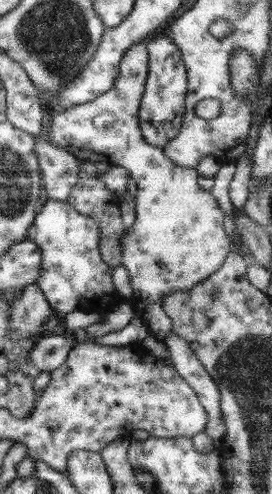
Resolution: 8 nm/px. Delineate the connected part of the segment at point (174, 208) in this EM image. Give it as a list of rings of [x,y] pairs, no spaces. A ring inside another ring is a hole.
[[[145,42],[132,45],[123,55],[119,66],[119,75],[113,87],[103,95],[84,104],[75,104],[63,113],[52,117],[52,127],[49,126],[47,141],[68,151],[79,160],[91,162],[107,161],[113,166],[123,166],[129,170],[130,177],[136,183],[135,198],[136,218],[130,232],[120,237],[122,258],[120,268],[130,273],[136,319],[143,320],[151,331],[151,335],[166,346],[168,358],[177,374],[193,389],[207,414],[207,423],[204,431],[211,437],[213,446],[220,447],[225,435],[225,424],[220,410],[220,392],[215,381],[207,374],[204,365],[199,362],[190,344],[175,334],[172,320],[163,311],[163,299],[172,291],[190,289],[205,281],[215,273],[225,261],[227,254],[232,250],[232,243],[228,239],[227,218],[217,200],[210,191],[203,189],[198,183],[198,173],[195,167],[179,167],[169,159],[162,147],[149,145],[142,136],[139,127],[139,106],[148,76],[148,51]]]

